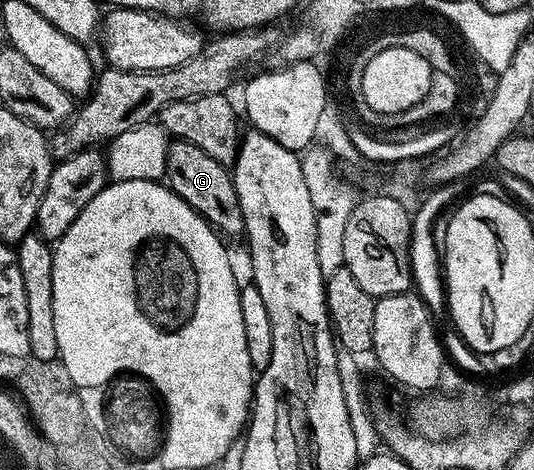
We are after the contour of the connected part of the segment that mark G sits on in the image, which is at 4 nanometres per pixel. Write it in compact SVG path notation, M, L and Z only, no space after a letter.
M172 139L167 146L166 183L186 202L194 212L199 213L216 232L227 236L244 235L241 202L237 202L235 177L228 165L209 158L205 150L184 140Z

